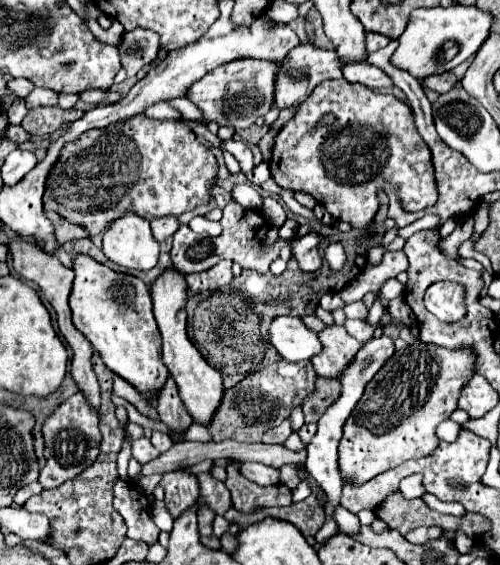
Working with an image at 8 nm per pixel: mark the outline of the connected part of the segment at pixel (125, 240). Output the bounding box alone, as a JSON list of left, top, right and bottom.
[103,214,159,270]

